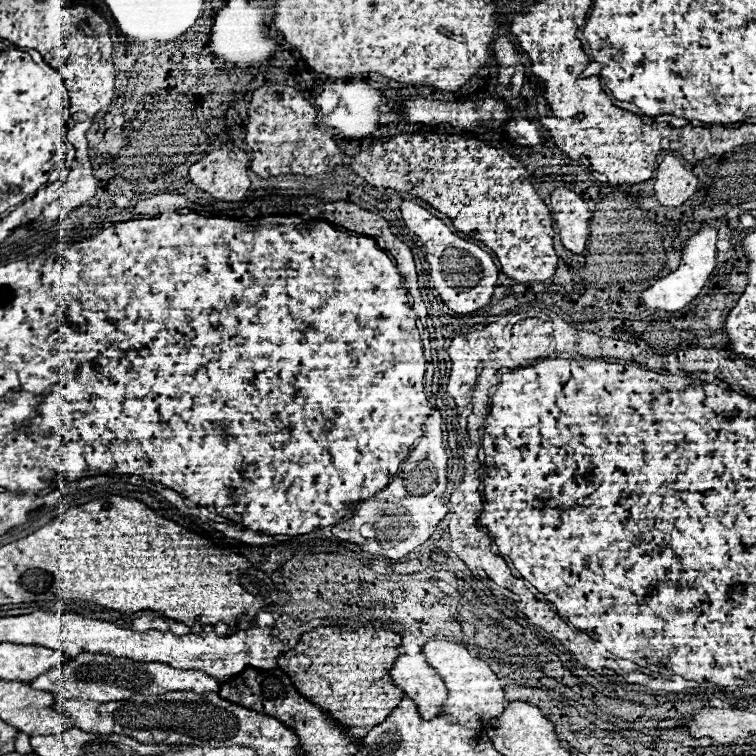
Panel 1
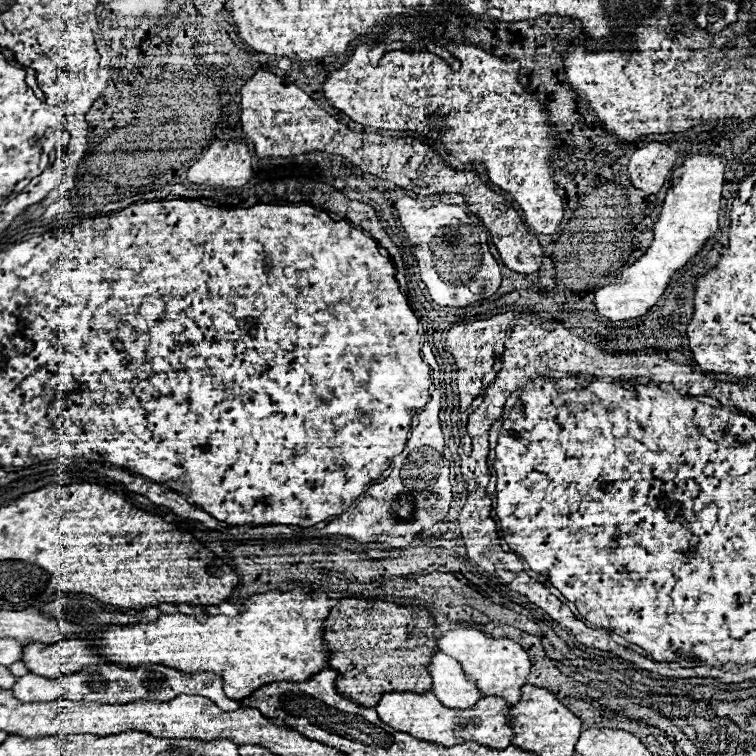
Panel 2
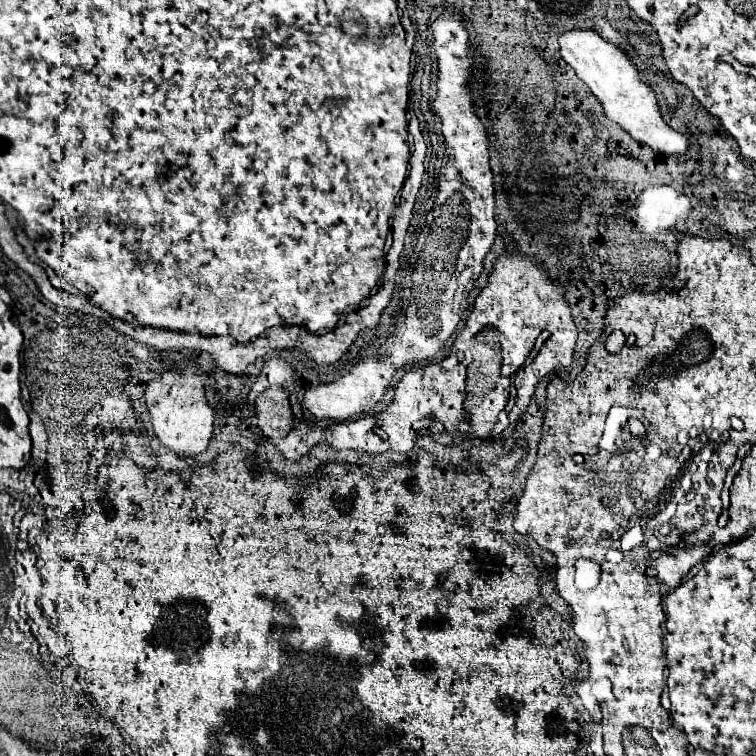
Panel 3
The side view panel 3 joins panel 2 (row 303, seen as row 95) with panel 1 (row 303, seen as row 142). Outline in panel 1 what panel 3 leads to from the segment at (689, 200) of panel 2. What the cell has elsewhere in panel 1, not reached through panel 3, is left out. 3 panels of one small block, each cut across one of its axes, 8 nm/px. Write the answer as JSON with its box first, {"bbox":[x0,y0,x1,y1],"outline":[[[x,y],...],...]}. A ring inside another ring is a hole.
{"bbox":[640,226,716,312],"outline":[[[704,226],[688,240],[688,244],[682,252],[682,262],[680,262],[678,270],[656,280],[656,284],[652,288],[644,290],[640,304],[648,306],[648,308],[662,308],[668,312],[676,312],[676,310],[684,308],[700,294],[706,280],[714,272],[714,266],[716,266],[716,230],[710,226]]]}

